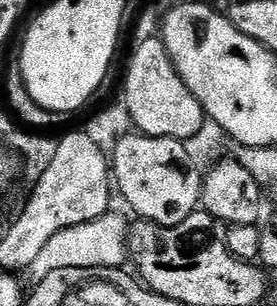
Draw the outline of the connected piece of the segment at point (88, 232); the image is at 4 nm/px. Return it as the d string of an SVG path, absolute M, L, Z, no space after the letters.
M108 212L89 223L75 224L56 232L44 245L35 262L27 269L30 283L42 282L59 268L121 268L127 262L127 247L131 226L121 214Z

